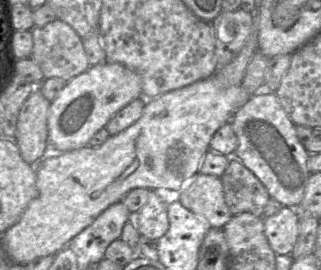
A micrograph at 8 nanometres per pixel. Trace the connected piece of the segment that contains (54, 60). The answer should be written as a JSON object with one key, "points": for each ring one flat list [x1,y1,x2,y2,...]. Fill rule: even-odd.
{"points":[[56,19,43,27,34,27,31,32,33,49,30,58,40,67,44,79,62,78,68,82,89,68,82,38,67,23]]}

